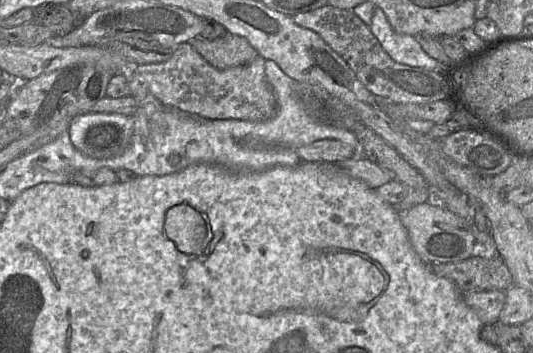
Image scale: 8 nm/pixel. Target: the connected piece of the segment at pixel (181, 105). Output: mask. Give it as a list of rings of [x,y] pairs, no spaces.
[[[186,42],[173,47],[167,61],[137,64],[130,74],[164,105],[205,118],[265,121],[277,112],[275,95],[266,79],[265,59],[262,56],[245,65],[218,69]]]

